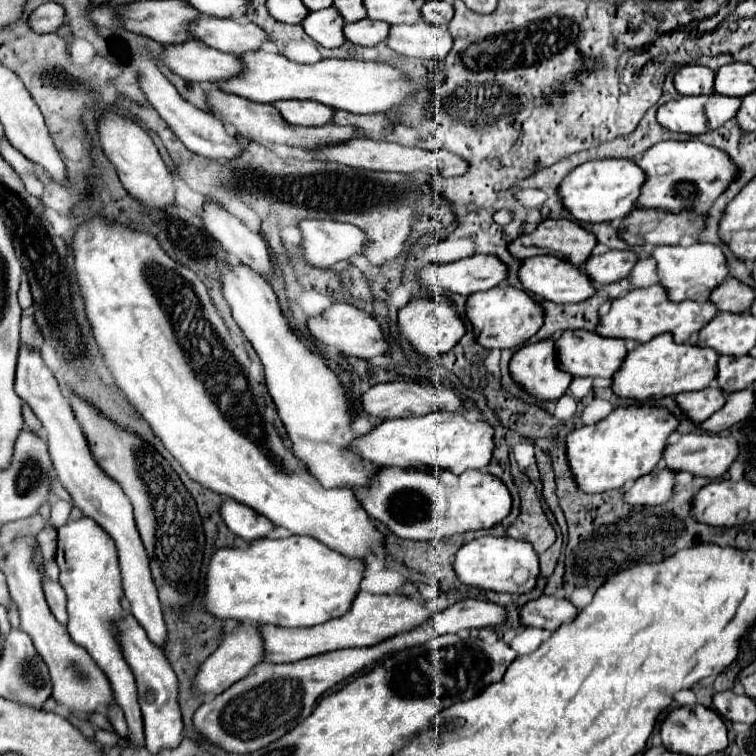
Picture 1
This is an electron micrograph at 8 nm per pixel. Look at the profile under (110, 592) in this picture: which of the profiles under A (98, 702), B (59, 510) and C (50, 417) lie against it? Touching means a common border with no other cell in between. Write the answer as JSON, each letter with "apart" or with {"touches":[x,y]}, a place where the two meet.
{"A":{"touches":[93,661]},"B":{"touches":[63,524]},"C":{"touches":[115,547]}}

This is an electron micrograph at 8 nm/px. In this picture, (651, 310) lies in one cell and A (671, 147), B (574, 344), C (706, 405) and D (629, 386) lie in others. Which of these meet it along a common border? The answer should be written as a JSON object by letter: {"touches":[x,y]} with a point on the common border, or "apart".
{"A":"apart","B":{"touches":[609,337]},"C":"apart","D":{"touches":[665,334]}}

